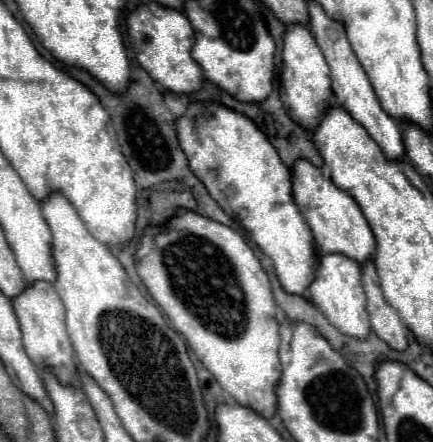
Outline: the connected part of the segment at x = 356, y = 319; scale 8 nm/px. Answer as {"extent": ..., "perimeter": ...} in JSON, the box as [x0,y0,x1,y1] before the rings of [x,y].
{"extent":[307,253,371,339],"perimeter":[[[339,253],[331,255],[319,255],[319,267],[315,273],[315,281],[307,289],[311,301],[319,307],[319,311],[327,317],[327,321],[337,327],[343,335],[353,337],[353,339],[365,339],[371,331],[369,323],[369,313],[365,309],[367,299],[361,283],[361,267],[353,261],[347,259]]]}

